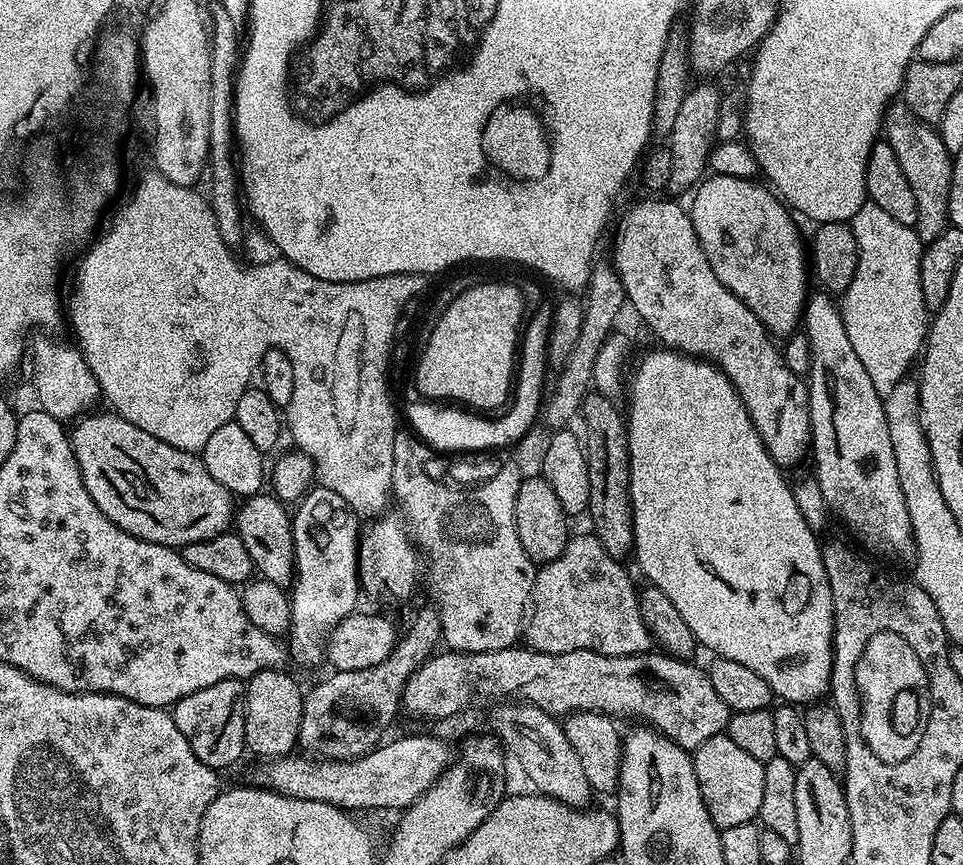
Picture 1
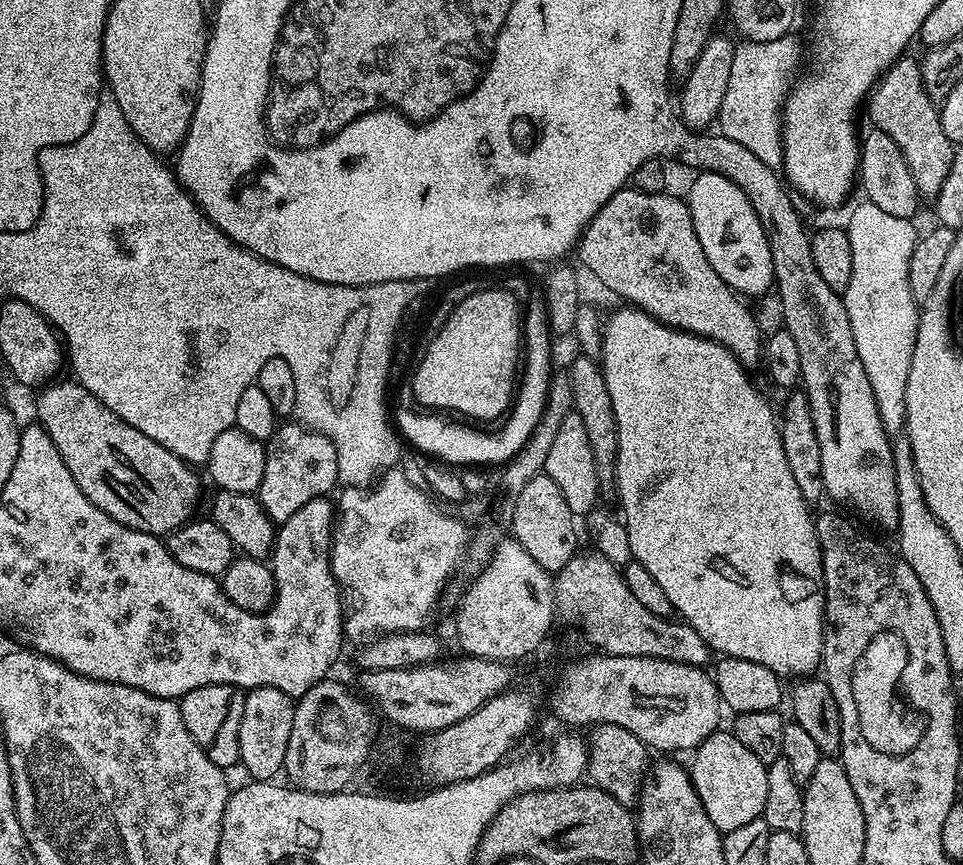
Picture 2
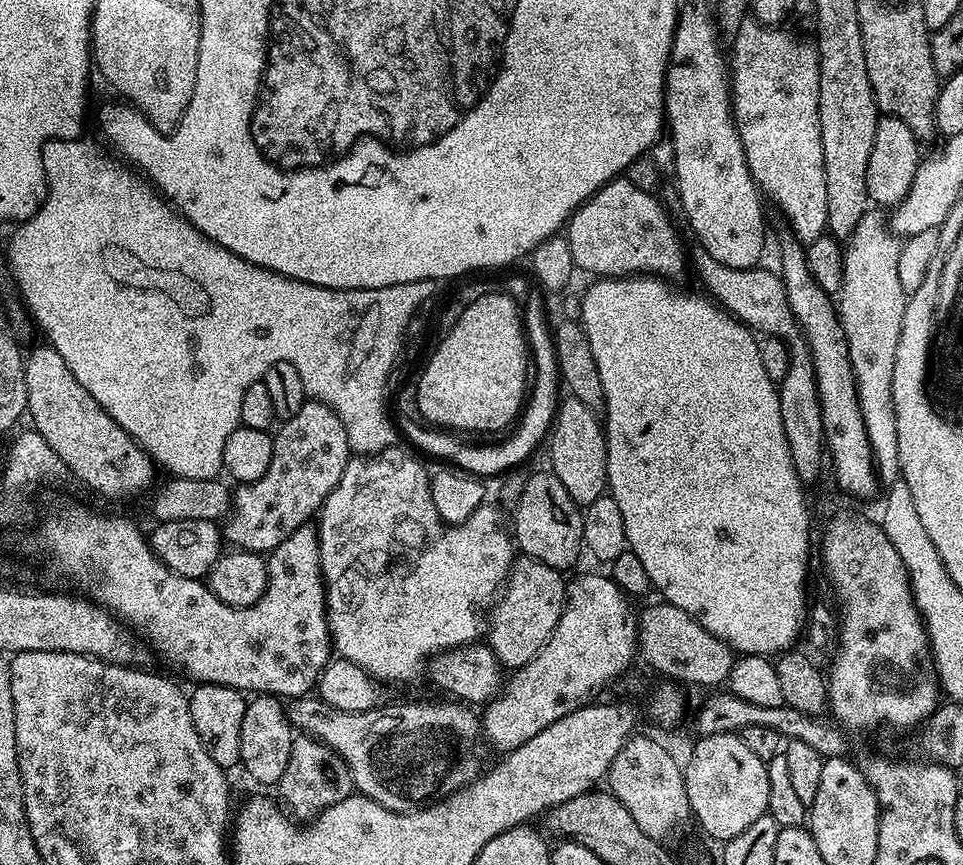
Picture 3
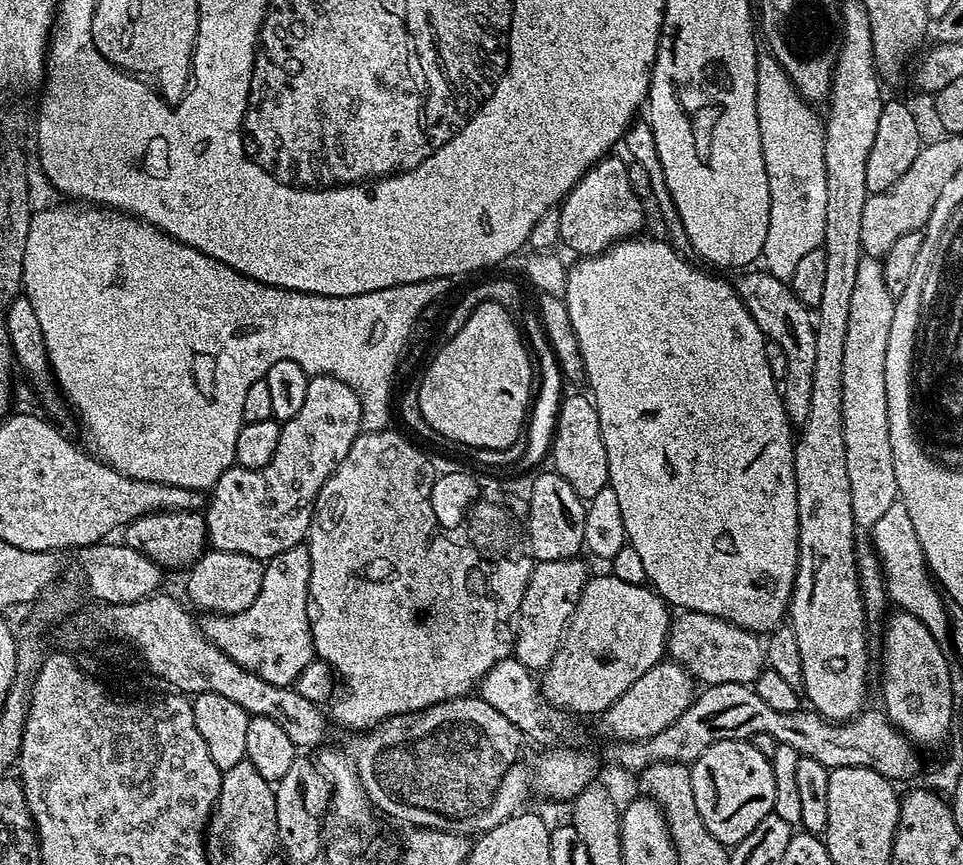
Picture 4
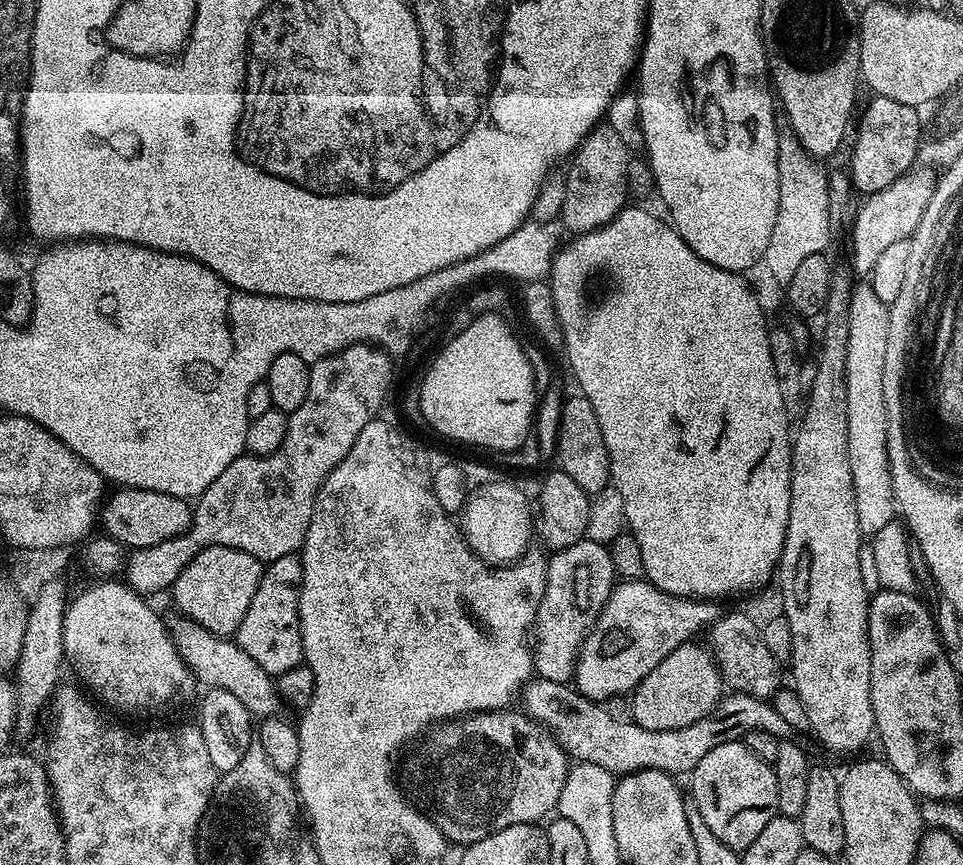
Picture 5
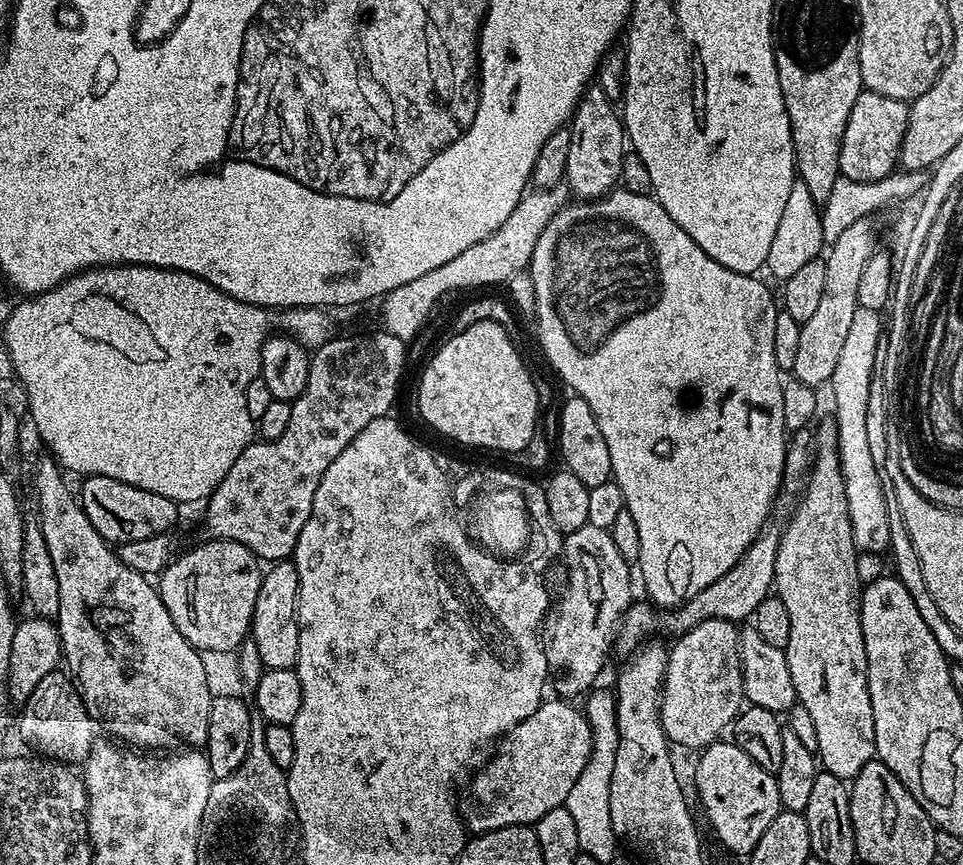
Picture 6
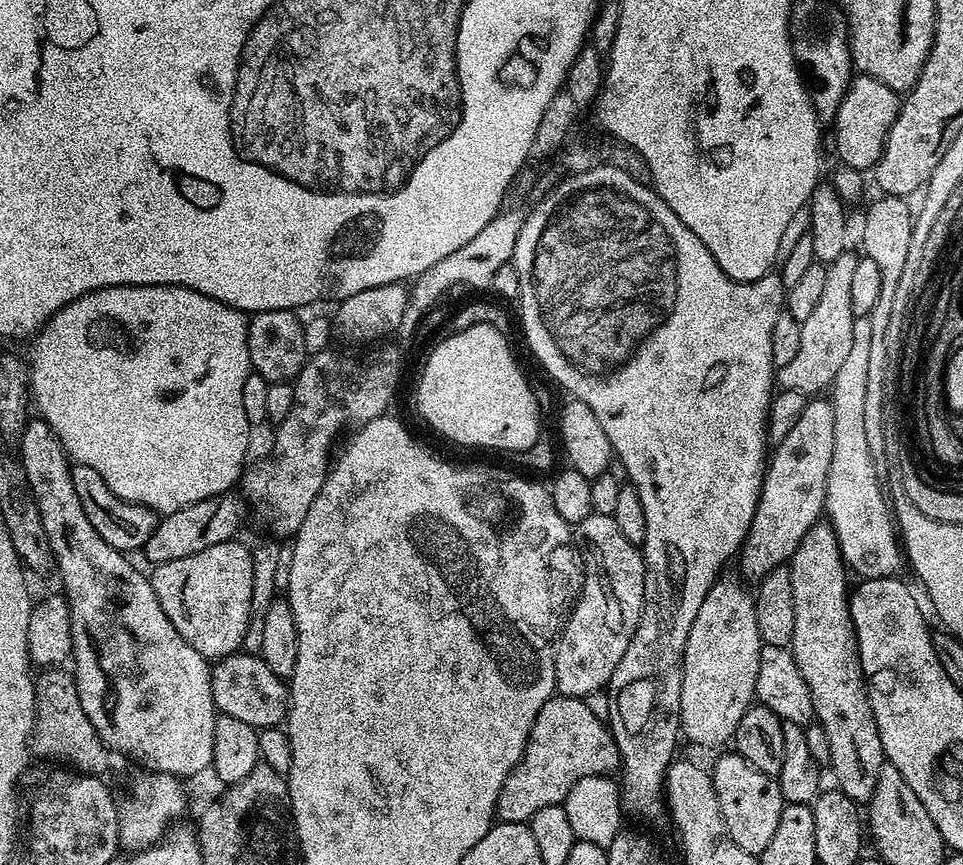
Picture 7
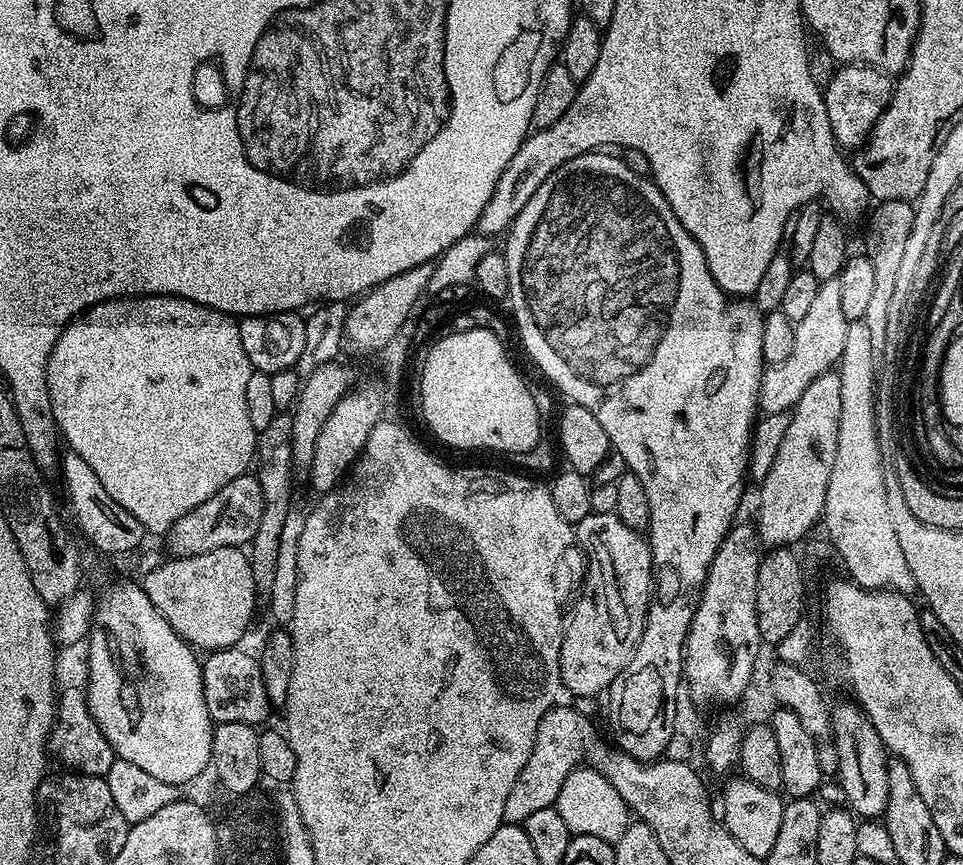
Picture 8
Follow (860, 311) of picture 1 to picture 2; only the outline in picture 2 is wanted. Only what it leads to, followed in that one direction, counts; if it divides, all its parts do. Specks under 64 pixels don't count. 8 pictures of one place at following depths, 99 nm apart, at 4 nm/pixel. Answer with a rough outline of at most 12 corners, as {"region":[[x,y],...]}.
{"region":[[866,198],[842,293],[882,426],[904,429],[912,220]]}

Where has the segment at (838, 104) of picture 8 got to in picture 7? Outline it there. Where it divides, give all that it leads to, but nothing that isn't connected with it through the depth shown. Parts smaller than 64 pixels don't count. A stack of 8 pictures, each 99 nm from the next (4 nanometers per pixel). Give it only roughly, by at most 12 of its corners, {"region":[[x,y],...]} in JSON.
{"region":[[853,75],[831,125],[843,167],[875,169],[901,93]]}

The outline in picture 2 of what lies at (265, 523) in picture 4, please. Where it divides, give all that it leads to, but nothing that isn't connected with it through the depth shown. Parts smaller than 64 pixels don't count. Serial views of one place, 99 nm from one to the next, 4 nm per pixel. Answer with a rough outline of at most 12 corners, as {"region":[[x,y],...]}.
{"region":[[299,422],[264,444],[260,505],[277,526],[340,479],[334,442]]}

